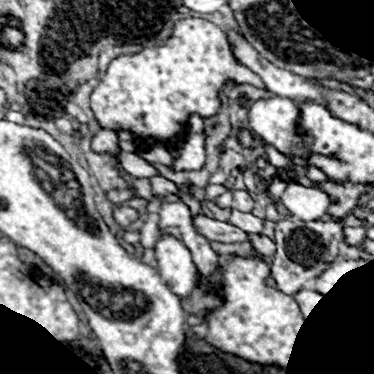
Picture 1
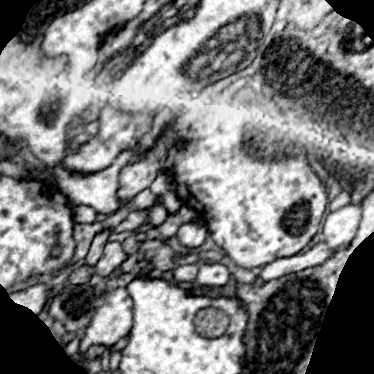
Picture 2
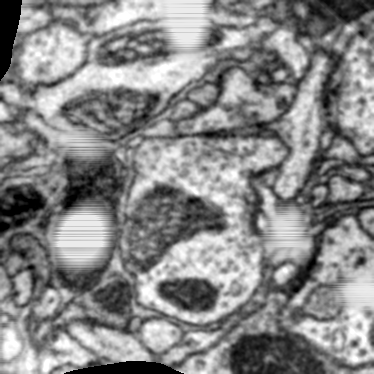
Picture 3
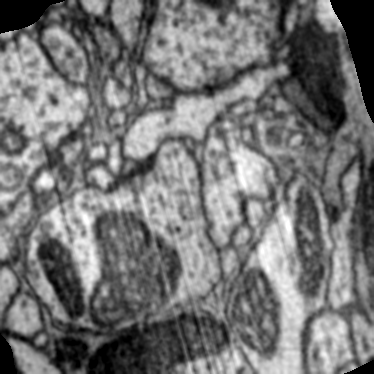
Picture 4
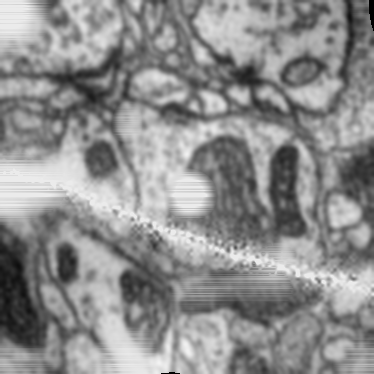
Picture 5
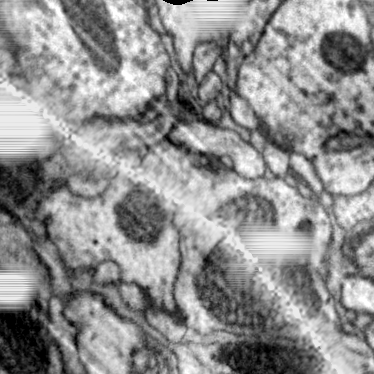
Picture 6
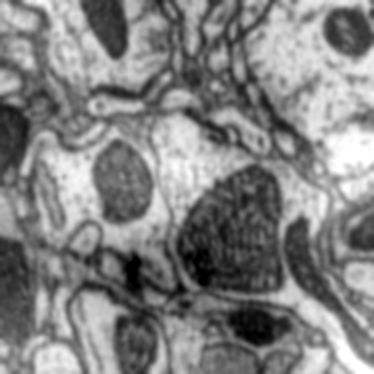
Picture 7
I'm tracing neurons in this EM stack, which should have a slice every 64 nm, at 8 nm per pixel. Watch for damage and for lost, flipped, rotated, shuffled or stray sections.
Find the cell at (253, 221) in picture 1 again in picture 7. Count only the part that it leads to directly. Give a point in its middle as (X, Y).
(219, 59)

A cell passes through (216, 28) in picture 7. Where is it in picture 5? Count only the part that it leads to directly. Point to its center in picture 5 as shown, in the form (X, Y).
(153, 13)

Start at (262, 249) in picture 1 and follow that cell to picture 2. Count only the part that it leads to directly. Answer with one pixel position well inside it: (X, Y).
(82, 275)

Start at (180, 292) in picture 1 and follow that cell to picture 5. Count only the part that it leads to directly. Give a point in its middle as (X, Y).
(87, 165)

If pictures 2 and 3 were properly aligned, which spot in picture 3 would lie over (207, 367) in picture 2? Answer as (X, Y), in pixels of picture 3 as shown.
(361, 327)

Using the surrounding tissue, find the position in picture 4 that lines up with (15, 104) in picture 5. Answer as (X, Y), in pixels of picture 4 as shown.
(278, 93)

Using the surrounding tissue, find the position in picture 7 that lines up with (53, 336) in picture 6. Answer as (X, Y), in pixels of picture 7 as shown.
(36, 292)

